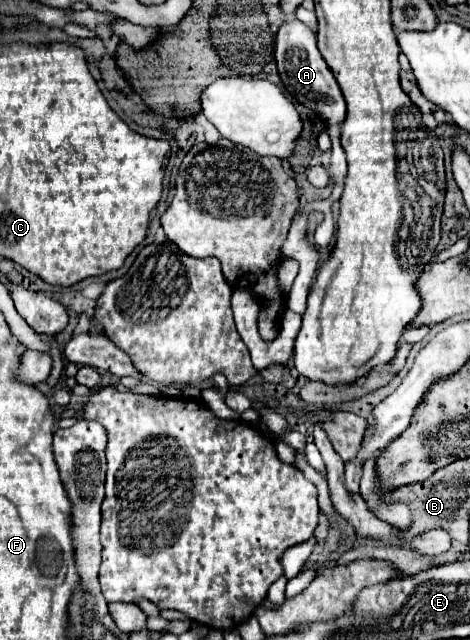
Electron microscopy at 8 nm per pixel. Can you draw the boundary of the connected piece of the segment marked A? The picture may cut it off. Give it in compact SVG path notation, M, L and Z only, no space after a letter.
M292 19L278 29L274 57L276 57L278 73L284 87L298 103L316 111L328 125L340 125L344 121L346 103L344 103L342 91L316 47L316 35L304 23L300 23L298 19Z

